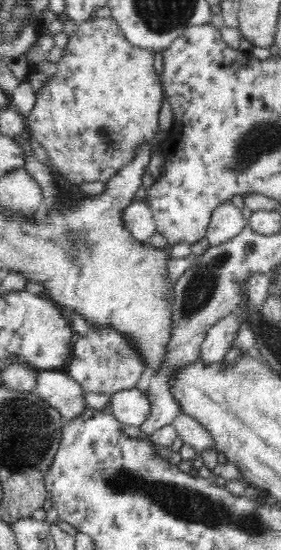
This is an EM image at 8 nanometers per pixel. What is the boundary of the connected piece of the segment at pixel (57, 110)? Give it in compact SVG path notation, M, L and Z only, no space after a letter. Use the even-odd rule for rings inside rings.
M88 16L82 24L76 26L72 36L69 36L68 43L63 51L63 56L55 64L56 73L44 84L44 88L36 93L36 104L30 112L30 116L25 119L30 135L42 145L42 148L48 153L48 158L52 160L53 166L58 170L61 176L67 178L71 184L79 185L82 182L104 182L114 176L122 167L132 162L132 158L137 154L137 151L146 144L151 143L158 131L160 109L163 104L164 96L161 86L161 80L156 75L154 69L154 52L148 49L141 49L133 44L130 44L126 37L122 34L120 27L115 23L115 20L110 16L91 17Z

